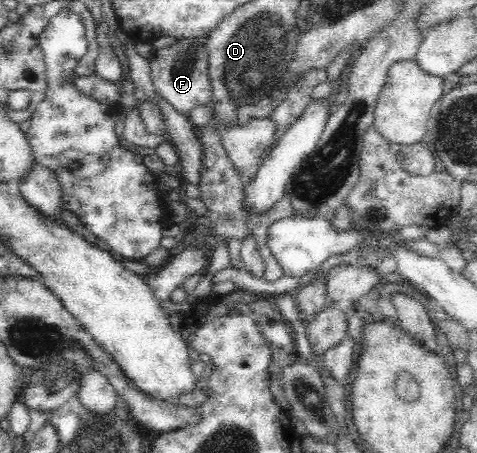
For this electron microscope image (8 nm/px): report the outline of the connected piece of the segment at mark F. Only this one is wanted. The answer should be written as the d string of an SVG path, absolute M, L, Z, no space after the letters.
M193 39L177 40L170 47L154 50L148 59L150 77L157 94L168 101L180 114L187 116L192 109L207 103L212 97L209 56L205 52L205 45L193 45L193 43Z

